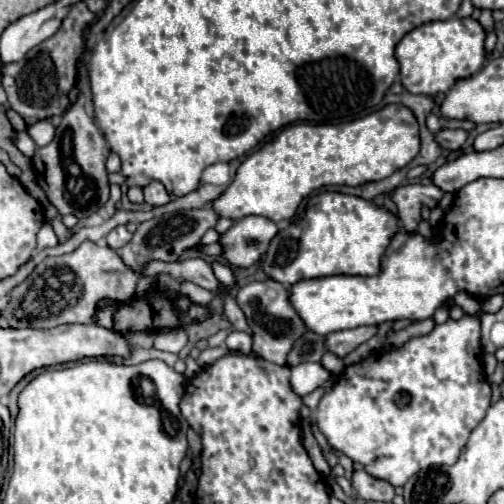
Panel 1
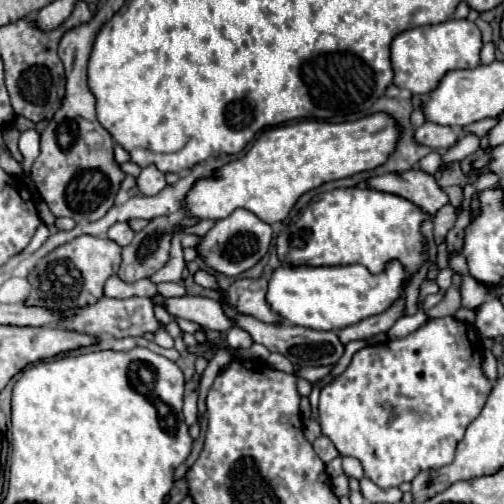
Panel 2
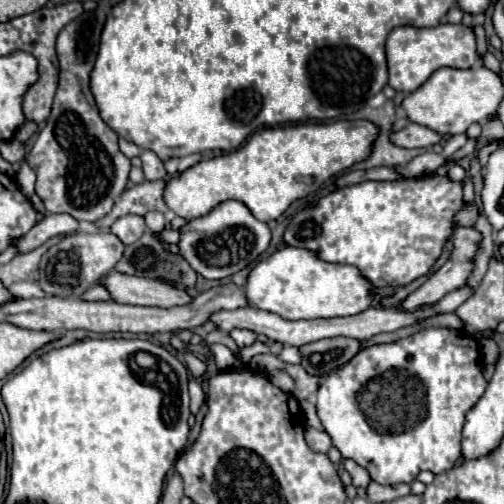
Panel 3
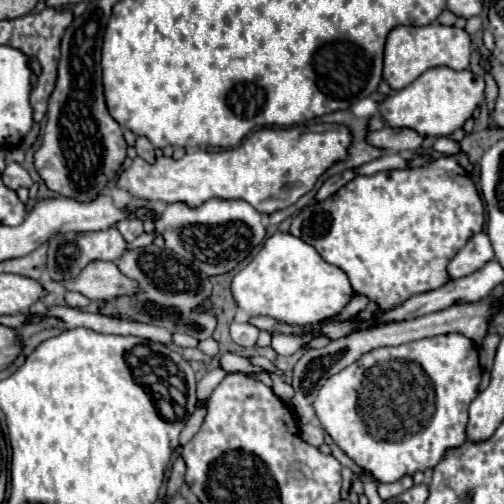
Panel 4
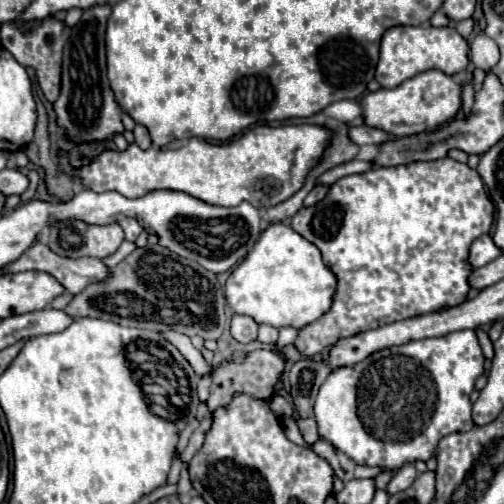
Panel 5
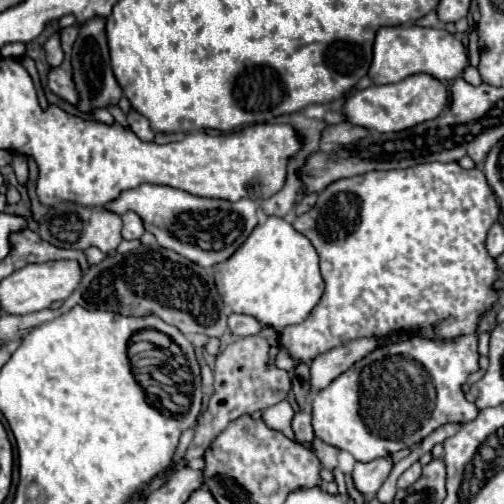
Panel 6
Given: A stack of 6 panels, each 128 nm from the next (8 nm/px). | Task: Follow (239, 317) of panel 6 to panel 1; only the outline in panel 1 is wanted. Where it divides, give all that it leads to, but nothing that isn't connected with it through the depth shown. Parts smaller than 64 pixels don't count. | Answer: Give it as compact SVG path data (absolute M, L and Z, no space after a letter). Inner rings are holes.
M234 330L234 332L230 332L228 338L226 338L226 346L228 346L230 350L238 350L238 352L248 354L248 352L252 350L252 336L246 334L246 332Z

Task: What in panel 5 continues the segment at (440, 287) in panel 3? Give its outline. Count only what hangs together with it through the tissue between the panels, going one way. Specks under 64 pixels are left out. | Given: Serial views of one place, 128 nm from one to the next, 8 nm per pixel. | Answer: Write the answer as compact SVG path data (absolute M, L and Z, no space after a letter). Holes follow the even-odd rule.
M484 234L484 236L480 236L480 238L476 238L472 242L472 248L470 248L470 264L474 268L480 268L480 266L492 262L494 258L498 258L500 254L502 252L500 252L500 248L496 248L492 236L490 234Z

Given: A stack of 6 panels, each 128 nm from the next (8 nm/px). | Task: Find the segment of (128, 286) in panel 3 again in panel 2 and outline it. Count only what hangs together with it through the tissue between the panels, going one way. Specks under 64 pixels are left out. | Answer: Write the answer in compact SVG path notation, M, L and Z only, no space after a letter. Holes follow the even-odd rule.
M186 294L186 296L176 296L176 298L166 298L164 306L172 316L198 322L200 326L210 328L210 330L226 332L236 326L236 322L230 316L226 316L222 304L212 298Z

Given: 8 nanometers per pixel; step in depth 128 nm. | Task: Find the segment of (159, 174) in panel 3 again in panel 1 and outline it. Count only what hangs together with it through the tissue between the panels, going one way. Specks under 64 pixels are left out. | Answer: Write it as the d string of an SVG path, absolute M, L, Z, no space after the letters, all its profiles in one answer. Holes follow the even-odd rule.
M152 180L148 186L144 186L144 200L150 206L164 206L170 202L170 194L166 192L164 184L160 184L158 180Z

